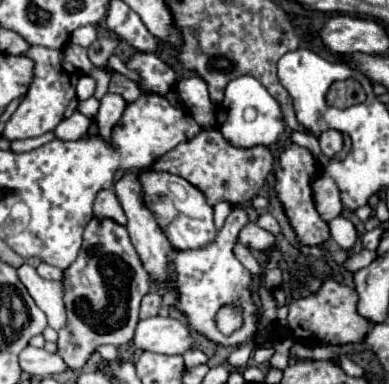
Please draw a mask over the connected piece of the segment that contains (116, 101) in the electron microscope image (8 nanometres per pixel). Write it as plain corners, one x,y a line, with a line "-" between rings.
106,93
100,99
100,111
96,115
96,123
100,125
100,135
108,143
112,143
112,127
114,127
114,123
120,121
124,109
126,109
126,101
120,95

